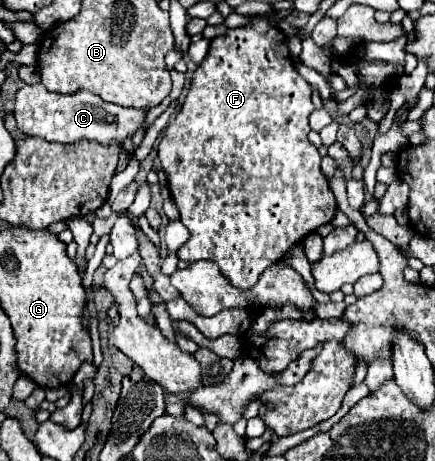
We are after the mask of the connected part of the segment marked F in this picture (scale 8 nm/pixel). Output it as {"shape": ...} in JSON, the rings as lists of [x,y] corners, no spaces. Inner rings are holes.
{"shape":[[[254,18],[248,26],[240,26],[234,30],[228,30],[226,36],[216,36],[210,42],[210,52],[206,56],[206,60],[198,66],[198,70],[194,72],[190,90],[184,98],[184,104],[180,108],[180,112],[174,116],[174,120],[168,124],[168,128],[164,130],[164,136],[160,138],[158,144],[158,158],[162,162],[162,170],[166,172],[168,178],[168,190],[172,200],[176,202],[176,208],[180,212],[180,222],[188,228],[190,238],[184,246],[178,248],[176,256],[180,260],[186,262],[196,262],[196,260],[214,260],[222,274],[238,288],[250,288],[256,284],[258,276],[272,264],[276,262],[284,252],[288,252],[294,244],[302,242],[308,234],[316,232],[320,226],[328,224],[334,214],[336,214],[336,200],[334,194],[328,186],[326,176],[320,170],[320,154],[316,150],[316,146],[310,144],[308,140],[308,132],[310,132],[310,114],[314,112],[314,104],[310,100],[312,96],[312,88],[310,84],[296,72],[296,66],[292,62],[292,56],[288,52],[286,46],[286,36],[282,34],[280,28],[272,26],[270,22],[262,20],[262,18]]]}

